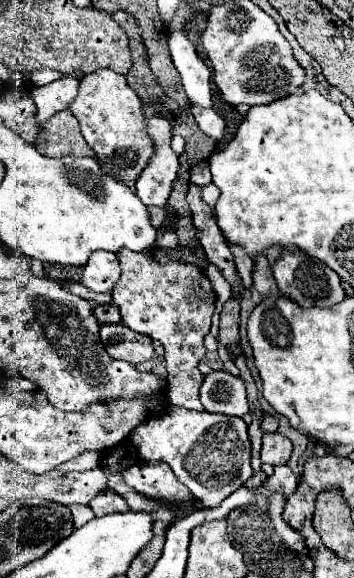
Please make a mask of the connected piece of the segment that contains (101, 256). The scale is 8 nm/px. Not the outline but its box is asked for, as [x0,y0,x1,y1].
[81,251,121,293]

